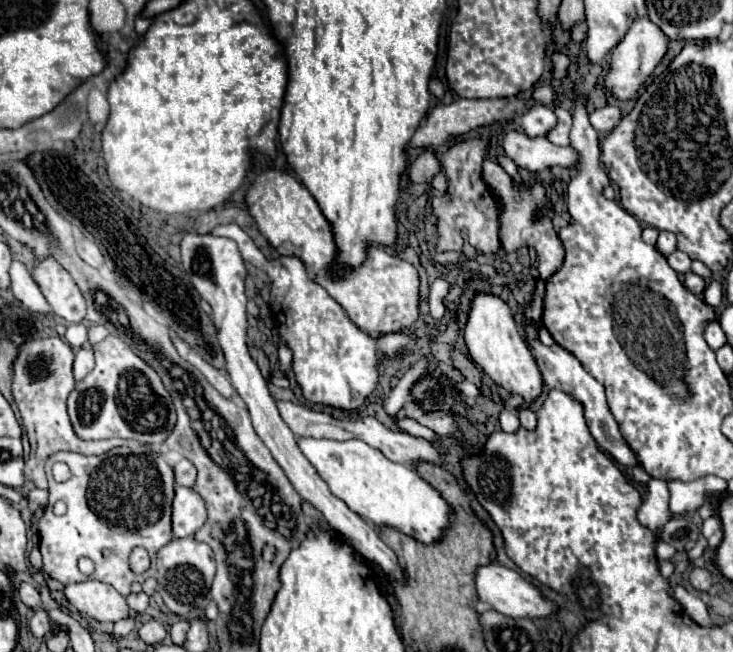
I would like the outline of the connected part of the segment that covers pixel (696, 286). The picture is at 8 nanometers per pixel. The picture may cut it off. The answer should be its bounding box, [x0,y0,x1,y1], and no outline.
[685,272,705,294]

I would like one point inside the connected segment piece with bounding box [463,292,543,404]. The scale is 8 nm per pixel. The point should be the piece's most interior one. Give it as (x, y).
(491, 335)

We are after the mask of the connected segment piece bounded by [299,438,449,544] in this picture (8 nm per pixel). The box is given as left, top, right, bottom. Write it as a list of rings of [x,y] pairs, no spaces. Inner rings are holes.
[[[299,440],[305,458],[315,466],[329,490],[353,512],[371,520],[375,526],[391,526],[425,544],[441,538],[449,524],[449,504],[413,468],[387,460],[379,450],[357,440]]]

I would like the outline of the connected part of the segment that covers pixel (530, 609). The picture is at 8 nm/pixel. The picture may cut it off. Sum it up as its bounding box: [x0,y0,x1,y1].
[475,562,555,618]

